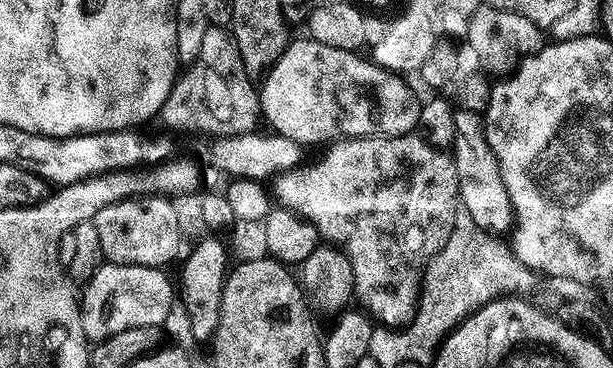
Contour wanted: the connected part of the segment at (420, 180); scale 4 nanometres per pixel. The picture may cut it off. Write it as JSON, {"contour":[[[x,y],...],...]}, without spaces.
{"contour":[[[414,132],[400,137],[335,139],[323,151],[316,161],[308,165],[299,163],[280,172],[274,178],[274,200],[288,212],[308,221],[327,245],[338,247],[347,257],[352,267],[355,285],[353,297],[358,308],[372,322],[388,329],[402,330],[415,318],[423,270],[453,232],[459,199],[454,156],[450,152],[432,148]]]}

